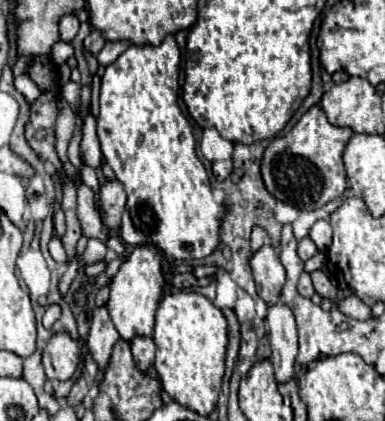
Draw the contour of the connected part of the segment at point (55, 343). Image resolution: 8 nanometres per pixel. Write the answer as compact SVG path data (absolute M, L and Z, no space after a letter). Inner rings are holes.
M66 332L54 334L42 352L42 364L48 380L72 378L80 358L82 358L82 348L72 336L68 336Z

